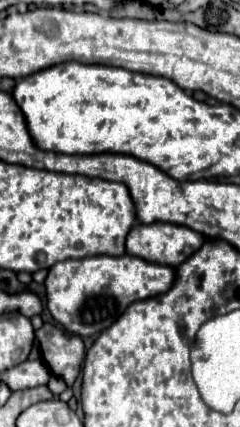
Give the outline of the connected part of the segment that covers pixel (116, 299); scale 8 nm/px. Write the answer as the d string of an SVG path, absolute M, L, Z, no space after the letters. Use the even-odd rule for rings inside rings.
M91 256L81 260L63 260L49 268L45 278L45 296L51 316L75 336L93 336L111 326L123 310L137 300L153 298L171 288L175 270L171 266L151 264L137 256Z

